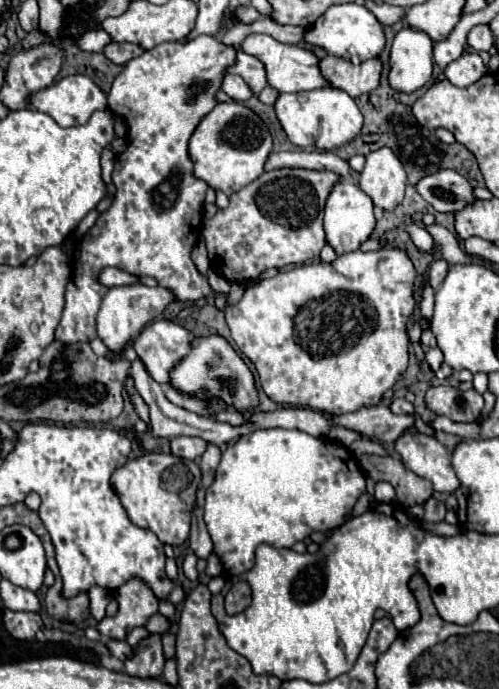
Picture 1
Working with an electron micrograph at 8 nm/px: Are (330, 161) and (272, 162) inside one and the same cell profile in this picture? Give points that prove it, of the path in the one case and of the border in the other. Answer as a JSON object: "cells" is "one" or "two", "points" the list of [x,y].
{"cells":"one","points":[[301,160]]}

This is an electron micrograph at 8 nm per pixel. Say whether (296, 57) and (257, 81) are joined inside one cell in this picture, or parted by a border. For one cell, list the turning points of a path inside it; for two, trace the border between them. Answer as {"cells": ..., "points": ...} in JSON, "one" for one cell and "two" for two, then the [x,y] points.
{"cells":"two","points":[[241,47],[245,53],[257,57],[257,59],[260,59],[265,64],[268,84]]}

